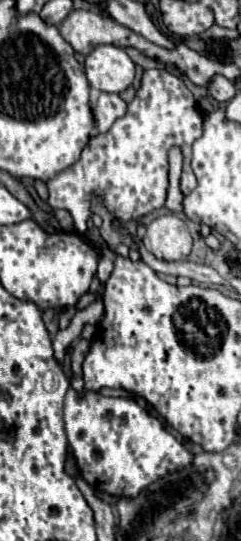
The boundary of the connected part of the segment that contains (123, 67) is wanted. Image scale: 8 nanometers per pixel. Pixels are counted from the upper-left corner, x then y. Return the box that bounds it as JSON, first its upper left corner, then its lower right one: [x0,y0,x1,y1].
[84,44,134,92]

